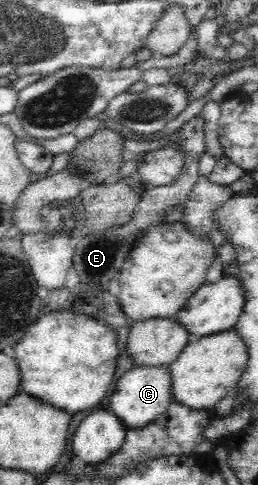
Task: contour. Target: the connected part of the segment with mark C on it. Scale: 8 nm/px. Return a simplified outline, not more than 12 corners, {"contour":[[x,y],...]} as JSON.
{"contour":[[169,365],[138,366],[119,377],[110,411],[144,428],[173,401]]}

